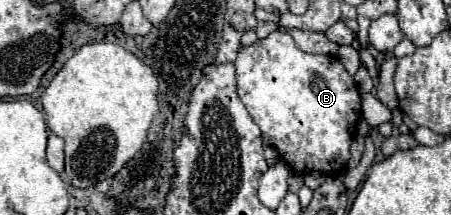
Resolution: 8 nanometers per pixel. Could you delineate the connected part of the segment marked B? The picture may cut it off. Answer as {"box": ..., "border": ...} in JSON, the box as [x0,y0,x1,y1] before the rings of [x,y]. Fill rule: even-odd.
{"box":[234,31,362,175],"border":[[[274,31],[250,49],[252,53],[238,53],[234,63],[238,95],[260,127],[264,145],[270,143],[300,175],[308,171],[340,173],[350,159],[350,143],[362,117],[352,75],[332,55],[302,51],[286,31]]]}

